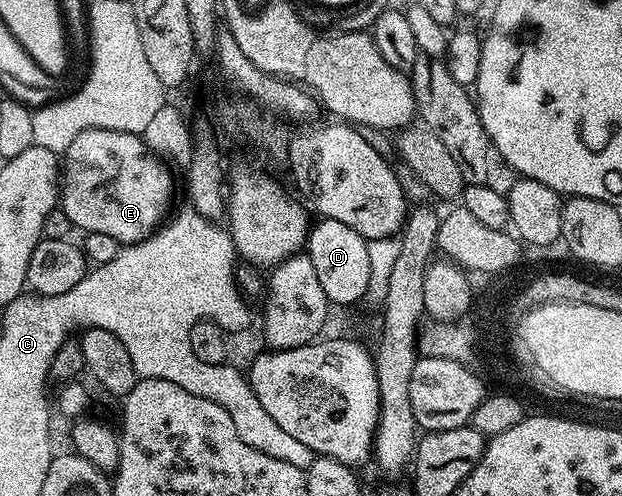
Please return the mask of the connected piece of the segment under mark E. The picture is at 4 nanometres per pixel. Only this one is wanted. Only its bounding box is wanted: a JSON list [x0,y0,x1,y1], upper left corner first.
[59,130,172,244]

